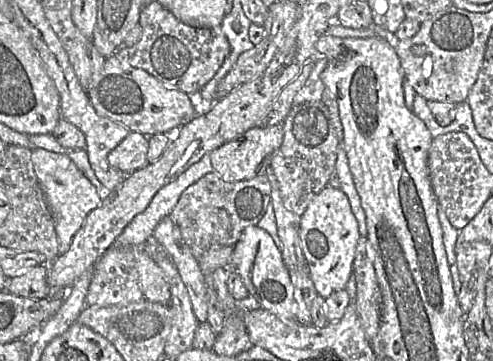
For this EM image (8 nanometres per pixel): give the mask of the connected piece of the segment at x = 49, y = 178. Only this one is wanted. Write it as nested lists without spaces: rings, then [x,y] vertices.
[[[36,147],[32,149],[31,159],[55,222],[59,253],[66,253],[87,215],[101,204],[102,199],[96,187],[70,159],[68,154]]]

